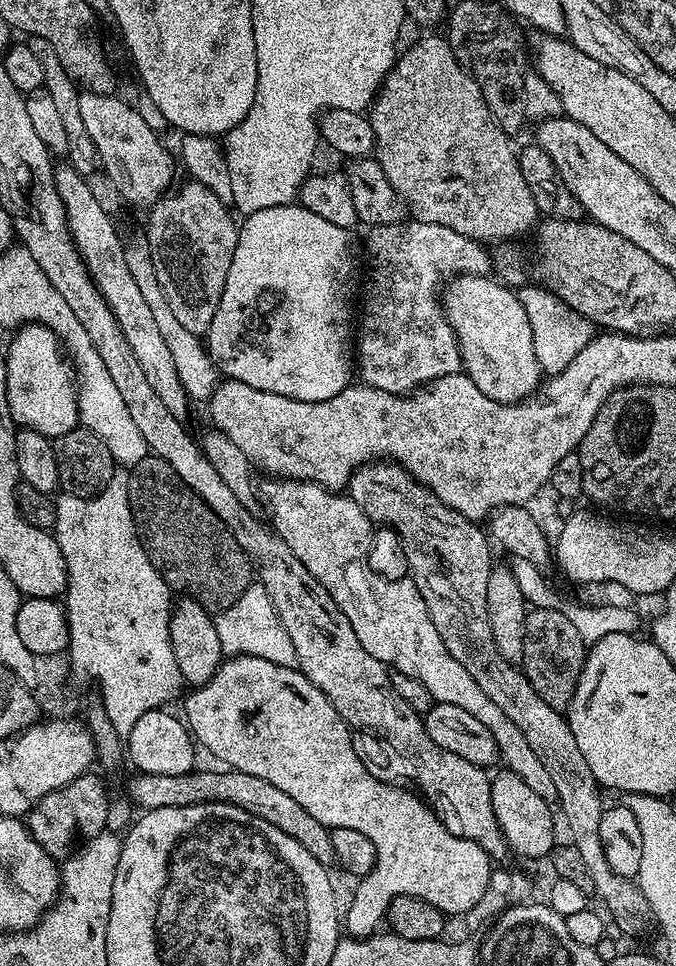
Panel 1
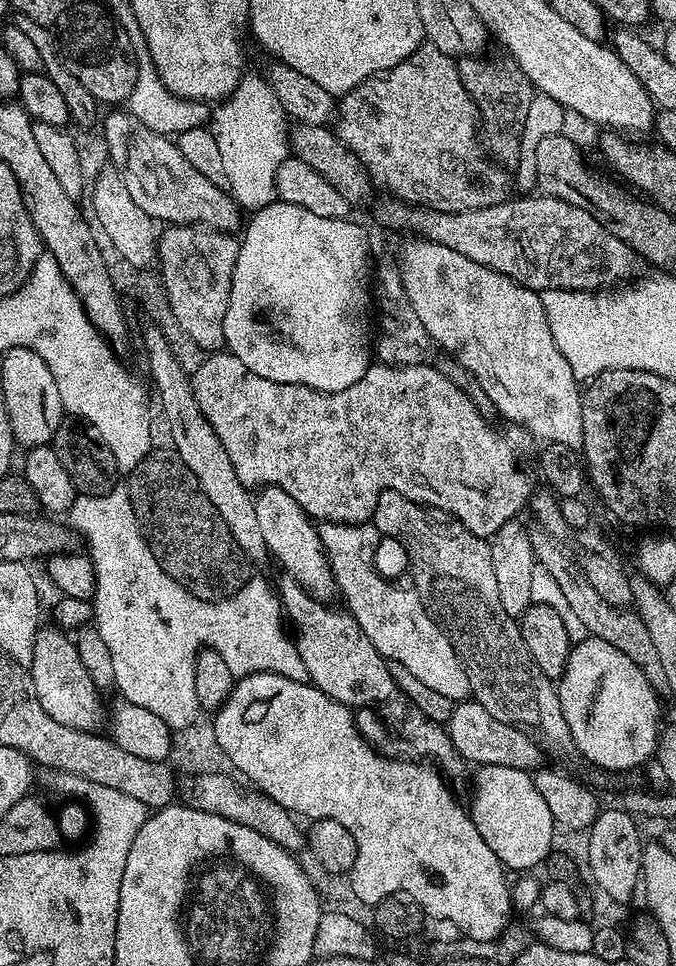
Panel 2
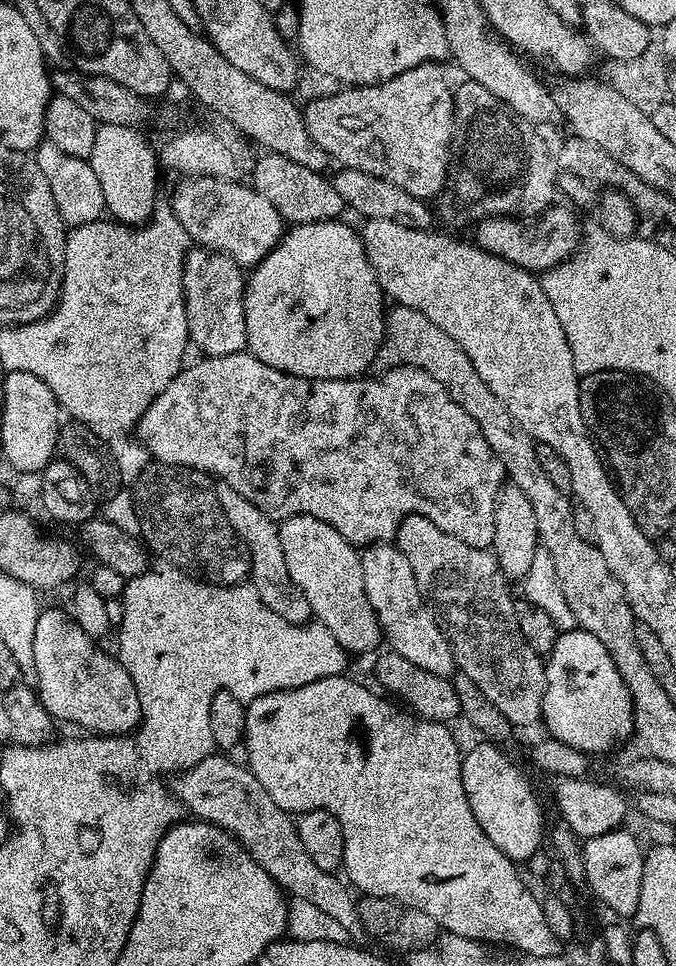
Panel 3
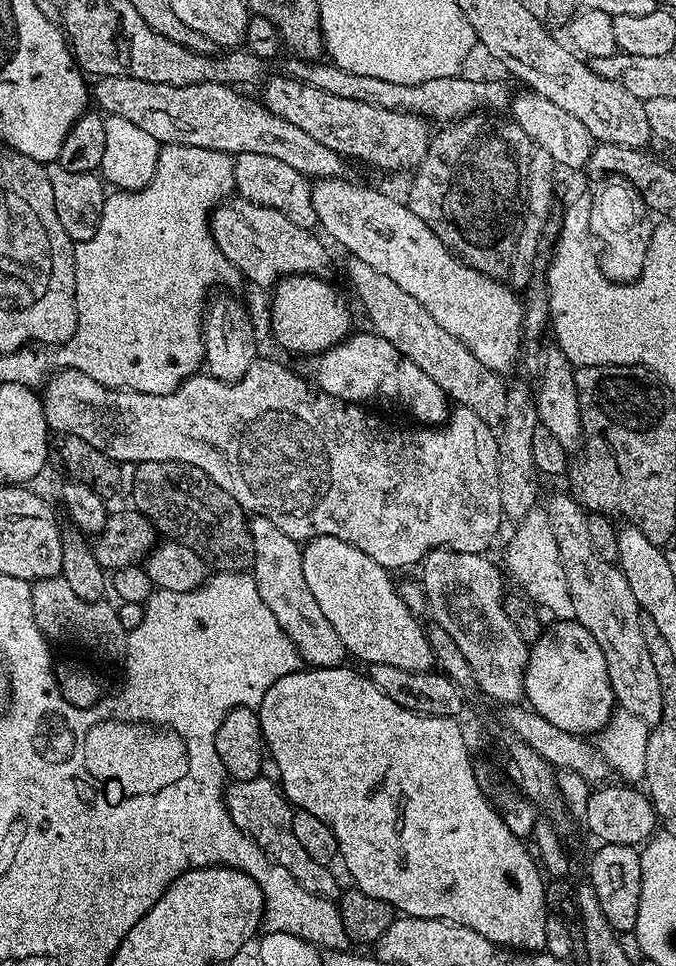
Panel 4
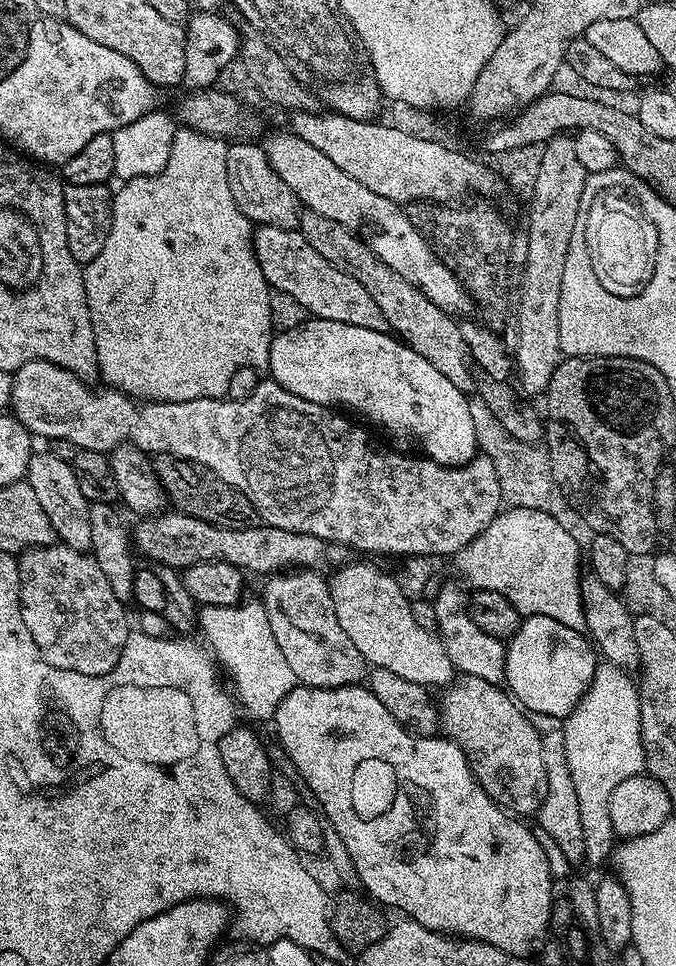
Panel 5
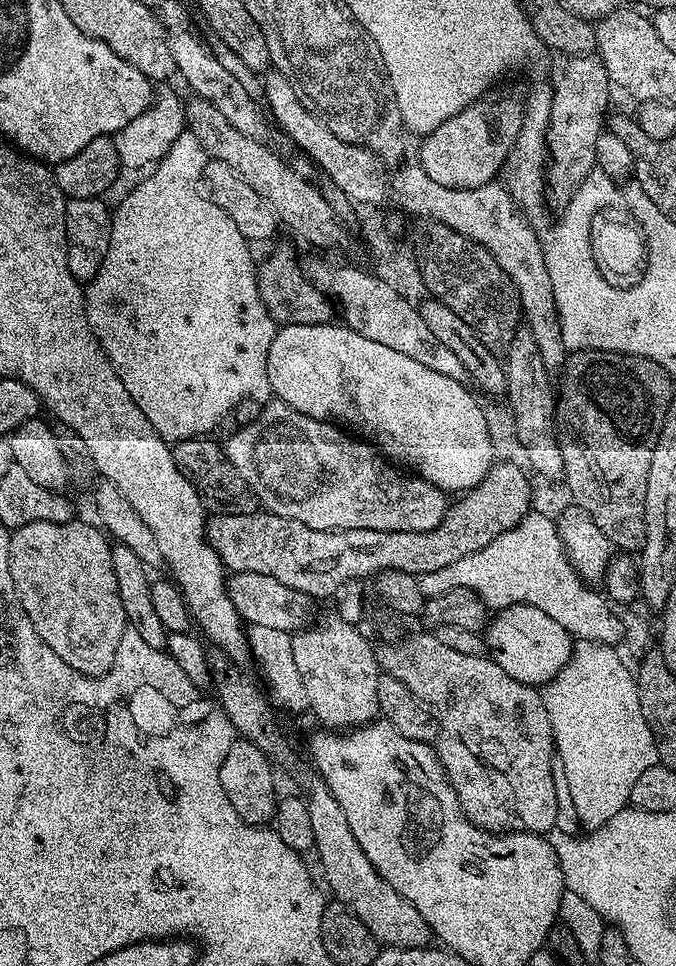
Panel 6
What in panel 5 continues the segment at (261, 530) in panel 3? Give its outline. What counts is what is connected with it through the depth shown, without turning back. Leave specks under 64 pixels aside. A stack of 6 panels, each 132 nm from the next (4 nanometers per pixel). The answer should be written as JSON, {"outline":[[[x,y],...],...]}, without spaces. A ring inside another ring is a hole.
{"outline":[[[285,570],[269,575],[265,580],[268,581],[264,584],[262,603],[266,618],[270,622],[270,630],[274,630],[278,646],[282,646],[282,654],[290,670],[294,670],[297,685],[306,688],[341,688],[347,684],[360,684],[366,676],[366,665],[354,642],[346,638],[346,630],[338,626],[329,581],[321,573],[307,570]]]}

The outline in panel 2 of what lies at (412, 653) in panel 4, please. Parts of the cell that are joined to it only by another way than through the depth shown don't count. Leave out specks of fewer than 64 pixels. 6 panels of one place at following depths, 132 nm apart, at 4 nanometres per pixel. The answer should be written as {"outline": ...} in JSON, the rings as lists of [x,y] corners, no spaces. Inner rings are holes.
{"outline":[[[261,487],[254,496],[255,513],[258,514],[258,526],[262,529],[262,538],[266,538],[269,557],[284,567],[287,575],[293,576],[309,594],[317,600],[331,601],[337,595],[336,579],[332,577],[332,567],[324,554],[320,534],[313,517],[301,508],[300,504],[286,490]]]}

